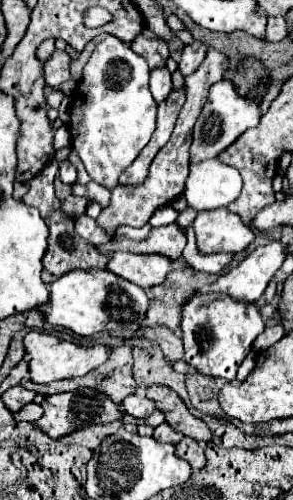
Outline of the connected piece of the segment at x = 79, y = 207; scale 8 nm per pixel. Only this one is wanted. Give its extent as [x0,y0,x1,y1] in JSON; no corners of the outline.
[62,194,88,220]

